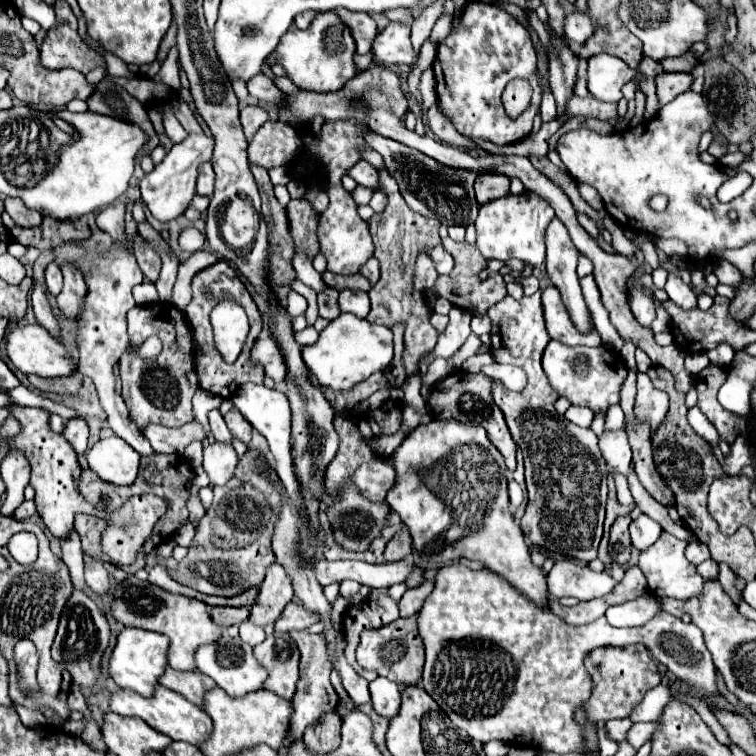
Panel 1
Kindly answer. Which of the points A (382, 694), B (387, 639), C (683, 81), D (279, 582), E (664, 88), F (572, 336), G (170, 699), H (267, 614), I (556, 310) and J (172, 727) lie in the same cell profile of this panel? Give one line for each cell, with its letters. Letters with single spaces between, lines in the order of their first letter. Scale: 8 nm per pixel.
A
B
C E
D H
F I
G J

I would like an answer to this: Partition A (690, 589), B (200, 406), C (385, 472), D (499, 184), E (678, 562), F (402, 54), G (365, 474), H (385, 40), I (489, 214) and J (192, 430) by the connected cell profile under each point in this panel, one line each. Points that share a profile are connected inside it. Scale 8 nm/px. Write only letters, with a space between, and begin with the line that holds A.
A E
B
C G
D
F H
I
J

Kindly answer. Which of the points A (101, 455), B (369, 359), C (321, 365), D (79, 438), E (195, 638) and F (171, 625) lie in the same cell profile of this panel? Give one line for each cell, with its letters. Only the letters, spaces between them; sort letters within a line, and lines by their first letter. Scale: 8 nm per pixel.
A
B C
D
E F

